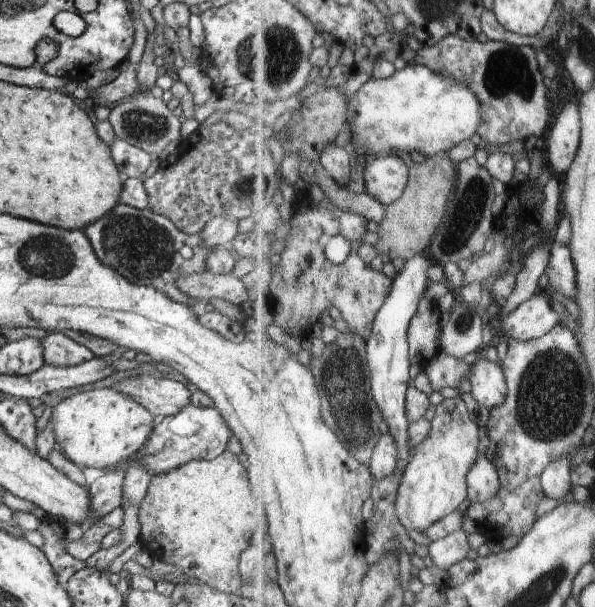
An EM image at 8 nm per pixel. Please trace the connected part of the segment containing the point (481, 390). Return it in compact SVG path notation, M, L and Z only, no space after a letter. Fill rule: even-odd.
M480 358L473 367L474 398L488 409L498 408L508 401L510 386L501 361Z

